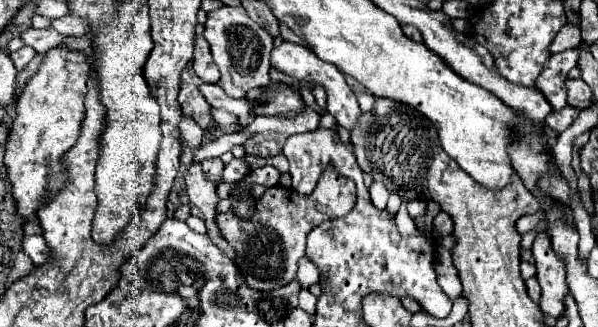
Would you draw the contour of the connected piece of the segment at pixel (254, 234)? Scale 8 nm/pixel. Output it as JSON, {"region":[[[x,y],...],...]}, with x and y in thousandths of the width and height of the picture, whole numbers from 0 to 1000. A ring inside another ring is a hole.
{"region":[[[545,520],[522,593],[508,599],[488,575],[452,569],[428,612],[421,667],[398,667],[385,642],[378,654],[361,654],[361,691],[368,697],[368,722],[385,752],[391,752],[391,801],[401,838],[408,844],[411,869],[425,887],[452,893],[495,856],[498,795],[508,783],[512,758],[512,716],[545,673],[579,661],[592,636],[592,618],[592,550],[575,544],[559,520]]]}

